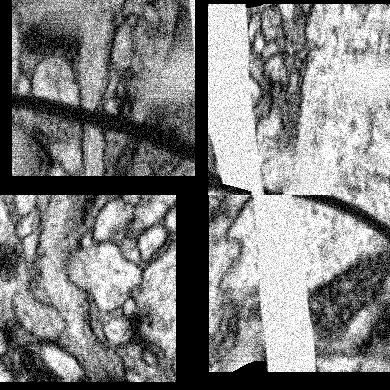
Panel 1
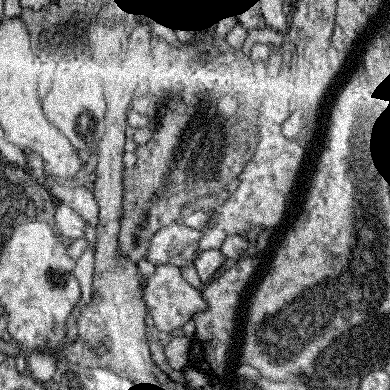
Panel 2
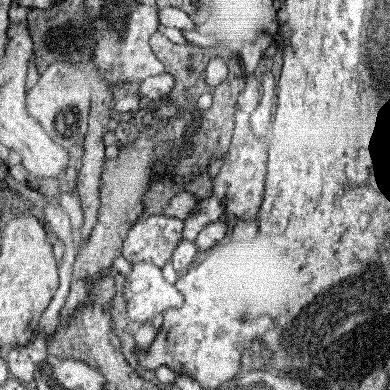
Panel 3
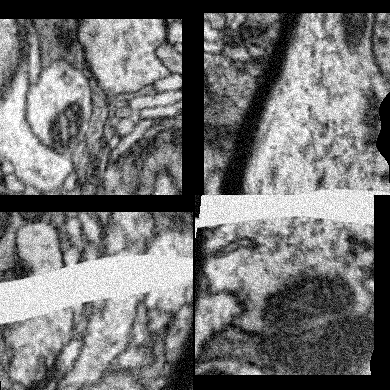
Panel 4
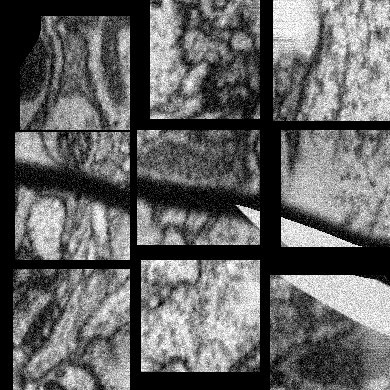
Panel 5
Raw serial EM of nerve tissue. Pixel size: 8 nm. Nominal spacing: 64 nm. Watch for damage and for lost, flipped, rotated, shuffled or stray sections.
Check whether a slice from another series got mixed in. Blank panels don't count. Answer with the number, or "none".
none

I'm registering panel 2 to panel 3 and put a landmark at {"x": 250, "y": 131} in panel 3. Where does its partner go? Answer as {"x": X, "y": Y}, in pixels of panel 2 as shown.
{"x": 281, "y": 139}

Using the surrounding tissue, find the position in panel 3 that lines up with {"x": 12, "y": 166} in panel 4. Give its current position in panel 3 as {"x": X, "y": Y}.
{"x": 14, "y": 154}

